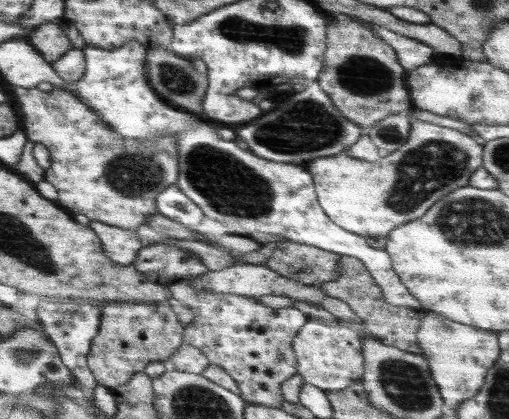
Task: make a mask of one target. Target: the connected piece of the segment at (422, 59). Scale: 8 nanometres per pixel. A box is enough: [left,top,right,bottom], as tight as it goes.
[370,24,439,70]

